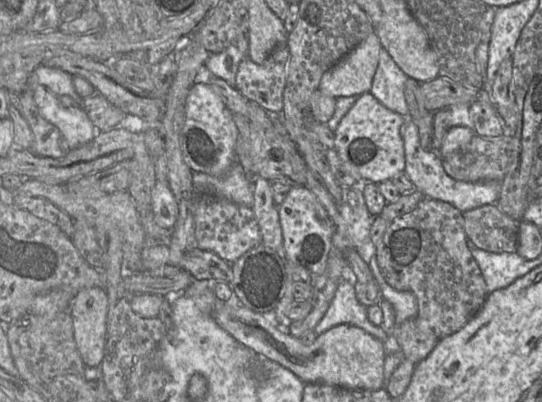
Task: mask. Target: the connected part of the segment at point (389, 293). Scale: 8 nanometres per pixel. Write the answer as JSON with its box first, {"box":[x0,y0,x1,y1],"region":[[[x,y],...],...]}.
{"box":[368,257,418,326],"region":[[[376,257],[369,260],[368,266],[381,290],[383,298],[393,306],[395,325],[397,326],[408,319],[416,317],[418,305],[415,295],[409,291],[396,290],[386,283]]]}

